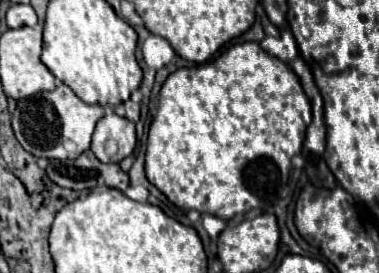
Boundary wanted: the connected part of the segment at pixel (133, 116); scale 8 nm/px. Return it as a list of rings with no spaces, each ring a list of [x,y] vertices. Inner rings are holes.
[[[128,100],[128,102],[124,102],[118,105],[115,108],[115,112],[119,116],[126,116],[128,120],[132,120],[132,122],[136,122],[138,118],[140,118],[140,106],[138,104],[134,104],[132,100]]]

